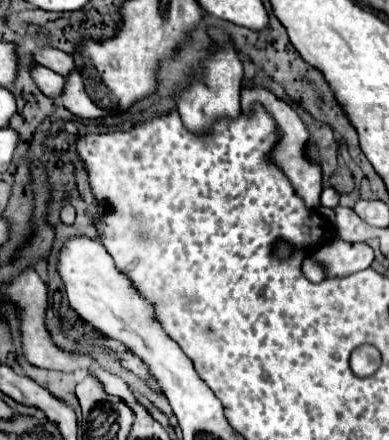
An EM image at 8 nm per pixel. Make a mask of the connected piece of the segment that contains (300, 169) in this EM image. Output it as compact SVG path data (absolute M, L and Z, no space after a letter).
M243 86L241 88L241 106L243 106L243 112L249 112L251 104L257 104L257 102L263 104L273 114L273 118L277 120L277 124L279 124L279 128L283 132L279 144L275 146L275 152L271 154L271 160L285 172L285 176L291 180L295 192L305 200L305 204L309 208L313 208L313 210L319 208L321 206L319 198L321 198L321 190L323 190L323 172L321 172L319 162L313 162L313 160L307 158L305 148L309 144L309 132L307 132L305 124L301 122L297 110L289 102L279 100L273 92L269 92L263 86Z

